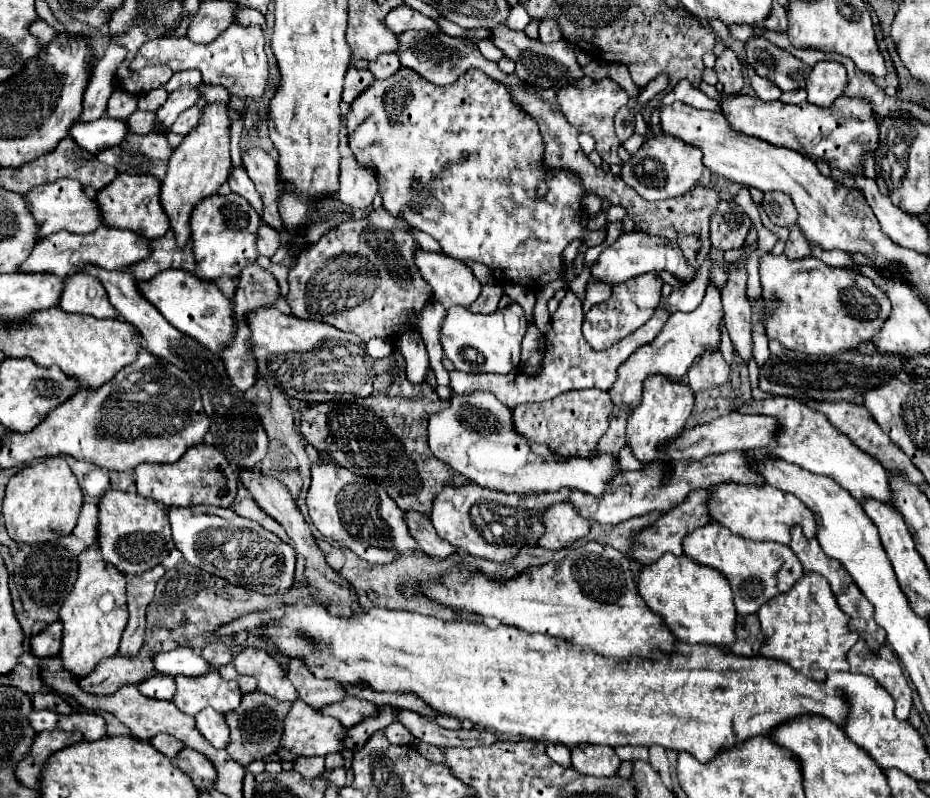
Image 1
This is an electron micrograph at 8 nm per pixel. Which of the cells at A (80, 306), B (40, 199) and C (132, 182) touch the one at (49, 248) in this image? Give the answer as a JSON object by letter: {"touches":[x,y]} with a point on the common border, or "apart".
{"A":{"touches":[73,273]},"B":{"touches":[72,232]},"C":{"touches":[129,229]}}

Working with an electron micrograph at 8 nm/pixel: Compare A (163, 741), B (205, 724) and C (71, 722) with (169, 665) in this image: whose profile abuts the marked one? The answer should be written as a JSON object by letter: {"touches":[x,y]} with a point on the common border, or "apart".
{"A":"apart","B":"apart","C":"apart"}

